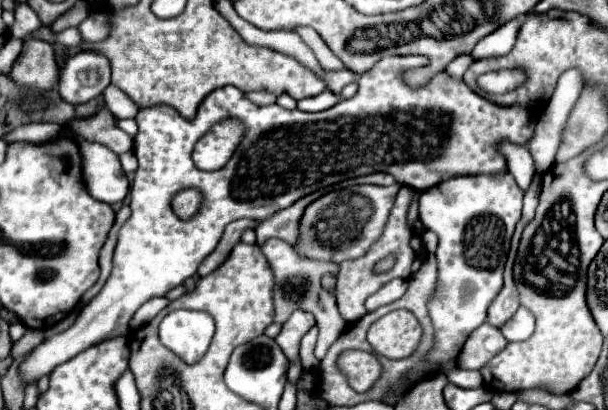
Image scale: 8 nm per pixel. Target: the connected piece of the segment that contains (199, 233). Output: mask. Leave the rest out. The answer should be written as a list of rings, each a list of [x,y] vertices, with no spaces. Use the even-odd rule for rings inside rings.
[[[384,57],[374,65],[374,69],[370,69],[358,79],[360,87],[352,99],[340,99],[334,107],[320,113],[304,113],[298,109],[288,111],[278,105],[258,107],[252,101],[248,101],[244,93],[236,87],[222,87],[210,93],[202,101],[202,105],[198,105],[198,113],[194,119],[182,117],[170,105],[142,107],[136,115],[138,133],[134,137],[134,153],[138,157],[138,171],[130,191],[132,215],[118,233],[118,245],[114,251],[114,269],[102,291],[80,311],[76,321],[66,331],[44,339],[20,363],[18,375],[22,379],[22,385],[28,387],[38,379],[48,377],[52,369],[56,369],[60,363],[70,361],[70,357],[78,355],[82,349],[88,349],[90,345],[96,345],[98,341],[126,335],[130,329],[130,319],[138,311],[138,307],[152,297],[166,295],[170,289],[178,287],[184,279],[192,277],[198,265],[202,263],[202,259],[214,251],[214,247],[218,245],[224,233],[224,227],[230,221],[236,219],[264,221],[266,217],[274,215],[278,209],[290,207],[294,201],[298,201],[308,193],[374,171],[390,173],[396,177],[400,185],[408,185],[418,191],[426,191],[432,185],[438,185],[458,175],[504,171],[506,163],[496,153],[496,141],[510,139],[512,143],[520,143],[520,145],[528,143],[536,119],[524,107],[498,107],[486,101],[484,97],[476,95],[462,79],[452,78],[444,71],[436,75],[424,86],[424,89],[406,87],[400,73],[410,67],[420,67],[426,63],[428,59],[422,57]],[[226,117],[238,117],[240,121],[246,123],[248,131],[244,135],[244,141],[238,145],[236,153],[222,169],[202,171],[192,163],[194,143],[202,133],[210,129],[214,121],[222,121]],[[182,189],[198,189],[202,193],[202,205],[198,213],[186,221],[180,219],[172,209],[172,199]]]

